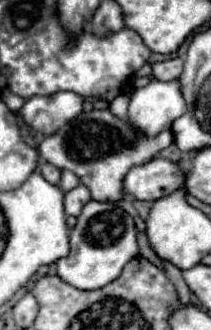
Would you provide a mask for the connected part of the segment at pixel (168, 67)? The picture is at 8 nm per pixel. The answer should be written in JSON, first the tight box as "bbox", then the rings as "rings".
{"bbox":[152,58,182,80],"rings":[[[180,58],[152,64],[152,76],[156,80],[174,80],[174,78],[180,78],[180,74],[182,74],[182,60]]]}

